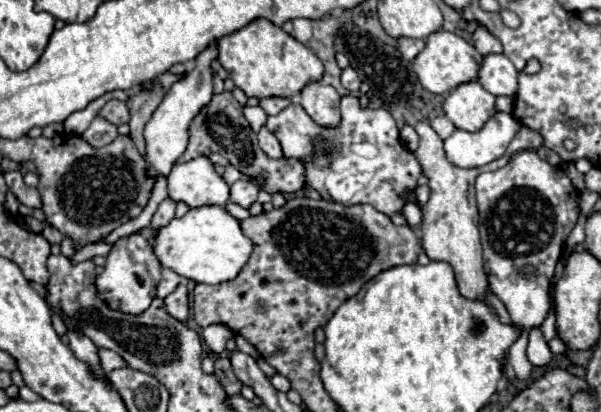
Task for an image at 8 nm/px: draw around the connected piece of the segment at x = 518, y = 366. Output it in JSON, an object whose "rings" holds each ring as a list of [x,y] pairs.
{"rings":[[[522,329],[520,338],[509,348],[508,351],[508,365],[509,363],[509,353],[510,360],[512,363],[512,368],[516,373],[516,376],[520,380],[527,380],[531,376],[533,366],[528,361],[526,355],[526,348],[528,345],[528,333]]]}

